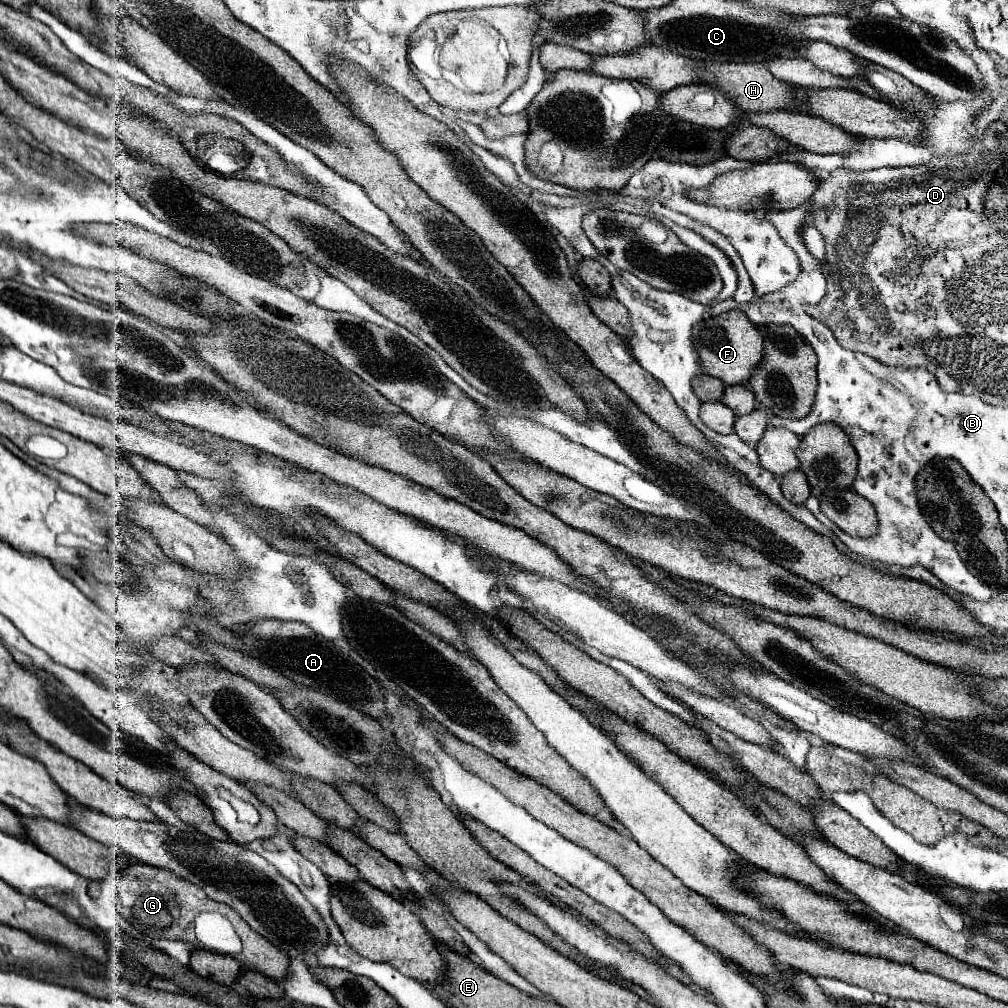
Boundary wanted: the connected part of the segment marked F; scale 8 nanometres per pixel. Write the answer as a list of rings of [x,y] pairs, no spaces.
[[[731,310],[717,318],[699,322],[693,330],[693,338],[703,372],[723,380],[727,386],[747,384],[753,370],[763,360],[763,334],[755,324],[751,324],[751,320],[741,310]]]

